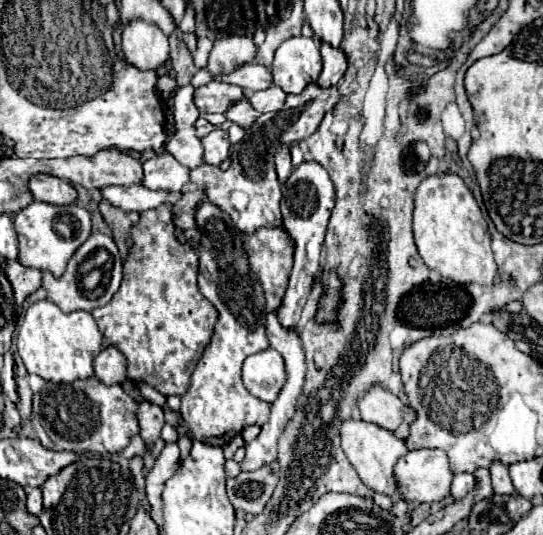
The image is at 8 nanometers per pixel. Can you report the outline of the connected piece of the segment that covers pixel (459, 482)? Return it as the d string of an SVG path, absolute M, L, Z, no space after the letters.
M467 472L455 474L453 486L451 486L451 496L453 496L455 500L461 500L463 496L467 496L467 492L469 492L473 486L475 486L475 476L473 476L473 474L467 474Z

